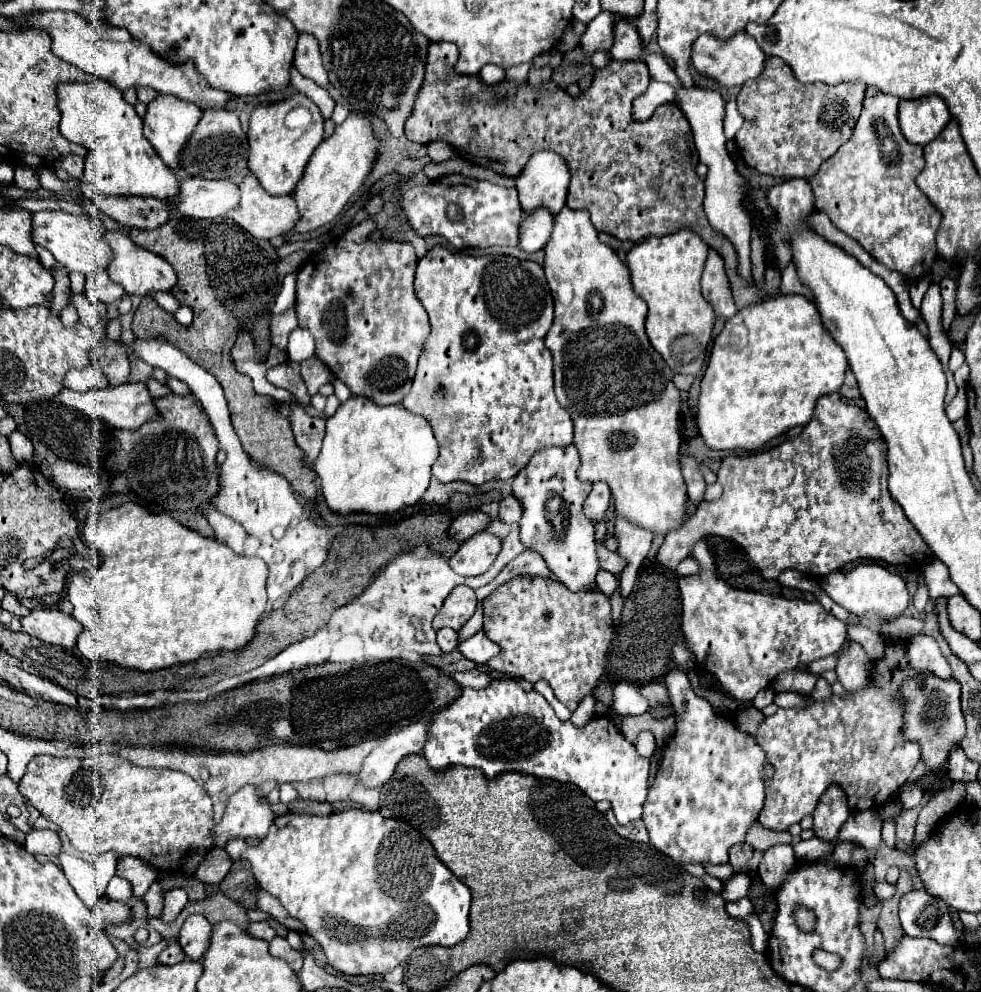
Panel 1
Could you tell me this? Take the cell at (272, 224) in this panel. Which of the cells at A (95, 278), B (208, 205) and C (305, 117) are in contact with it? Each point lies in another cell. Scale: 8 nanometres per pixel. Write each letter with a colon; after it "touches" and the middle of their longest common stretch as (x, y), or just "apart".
A: apart
B: touches (238, 200)
C: touches (265, 189)

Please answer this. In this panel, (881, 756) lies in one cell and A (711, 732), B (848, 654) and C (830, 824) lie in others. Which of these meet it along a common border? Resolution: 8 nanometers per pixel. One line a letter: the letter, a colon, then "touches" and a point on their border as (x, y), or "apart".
A: touches (766, 776)
B: touches (865, 683)
C: touches (842, 791)

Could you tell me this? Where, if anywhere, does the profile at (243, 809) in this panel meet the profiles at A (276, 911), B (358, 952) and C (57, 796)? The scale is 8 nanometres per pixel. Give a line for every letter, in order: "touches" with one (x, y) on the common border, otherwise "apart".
A: apart
B: touches (234, 837)
C: touches (213, 835)

